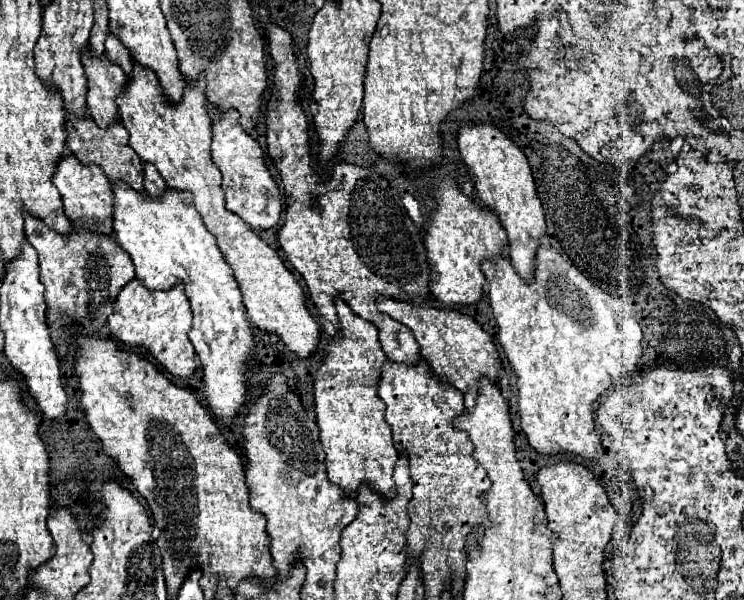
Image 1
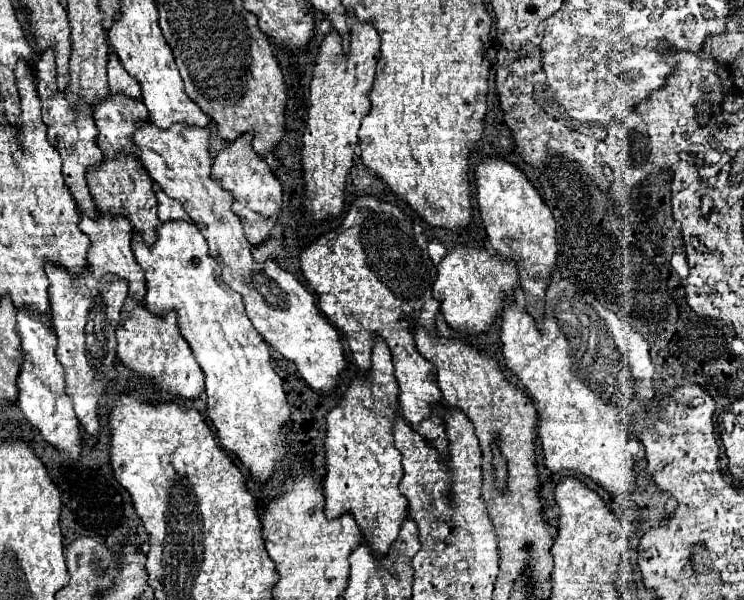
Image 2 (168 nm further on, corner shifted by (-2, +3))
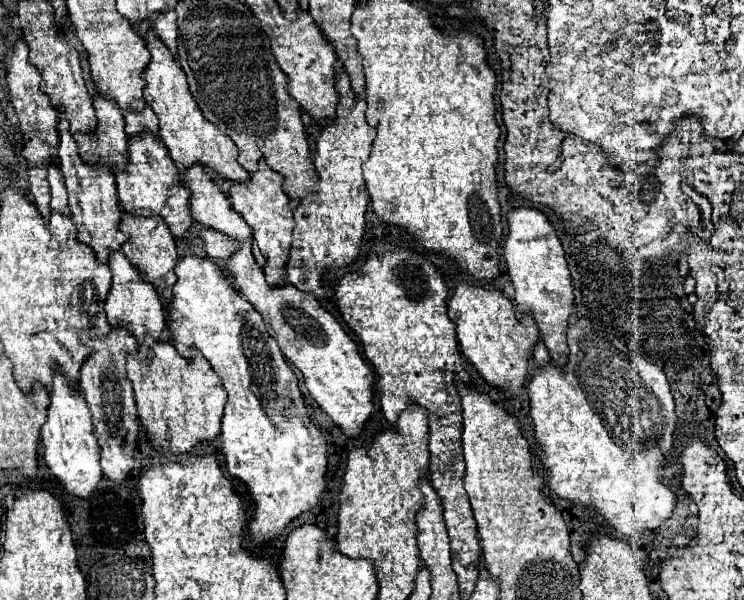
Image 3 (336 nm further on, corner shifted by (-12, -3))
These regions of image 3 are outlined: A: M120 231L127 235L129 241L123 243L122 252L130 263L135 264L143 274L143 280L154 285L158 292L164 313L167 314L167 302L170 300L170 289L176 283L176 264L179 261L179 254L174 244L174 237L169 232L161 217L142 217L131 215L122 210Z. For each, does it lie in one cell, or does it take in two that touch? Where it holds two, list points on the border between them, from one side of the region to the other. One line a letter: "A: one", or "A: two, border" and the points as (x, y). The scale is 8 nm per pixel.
A: one

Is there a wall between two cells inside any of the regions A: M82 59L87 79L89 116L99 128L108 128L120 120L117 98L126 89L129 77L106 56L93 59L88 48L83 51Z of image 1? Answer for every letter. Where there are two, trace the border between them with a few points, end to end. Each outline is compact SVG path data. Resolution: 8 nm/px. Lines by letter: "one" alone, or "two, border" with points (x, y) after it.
A: one

